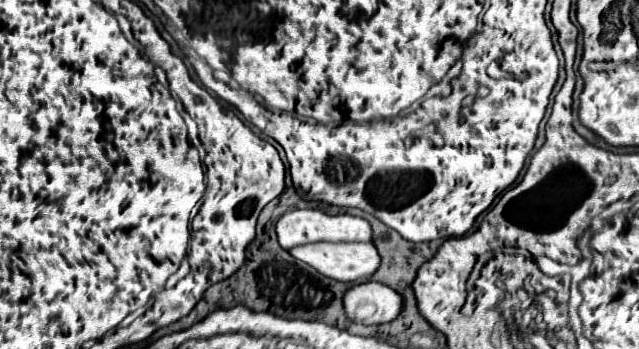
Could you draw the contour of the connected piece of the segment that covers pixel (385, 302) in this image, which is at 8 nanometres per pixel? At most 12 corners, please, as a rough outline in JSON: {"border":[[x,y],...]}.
{"border":[[380,282],[352,284],[342,298],[352,322],[384,324],[402,298]]}

